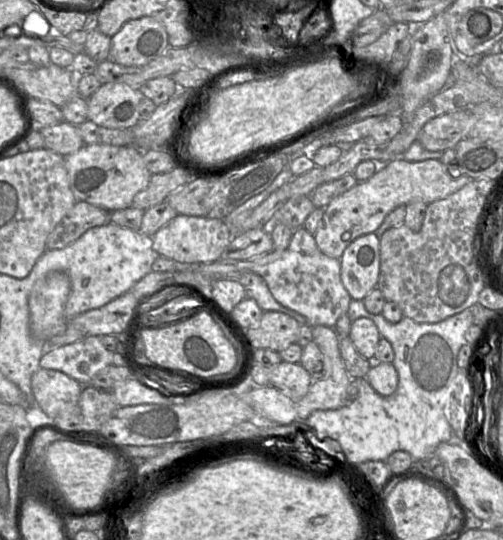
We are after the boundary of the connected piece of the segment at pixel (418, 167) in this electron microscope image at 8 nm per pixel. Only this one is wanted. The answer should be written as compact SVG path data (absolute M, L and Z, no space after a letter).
M397 157L381 164L372 177L335 197L325 208L321 225L314 234L318 248L327 256L340 259L346 247L358 237L374 233L385 217L398 206L411 202L431 204L457 192L472 181L468 176L453 178L437 159L409 162Z

